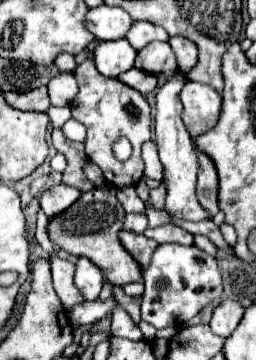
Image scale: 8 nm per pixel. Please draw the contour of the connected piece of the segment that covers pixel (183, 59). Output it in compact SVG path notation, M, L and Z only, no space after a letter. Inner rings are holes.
M172 36L170 42L172 50L176 52L176 58L178 58L178 66L182 72L190 72L196 64L198 64L198 50L196 50L196 44L190 42L188 38L176 38Z

